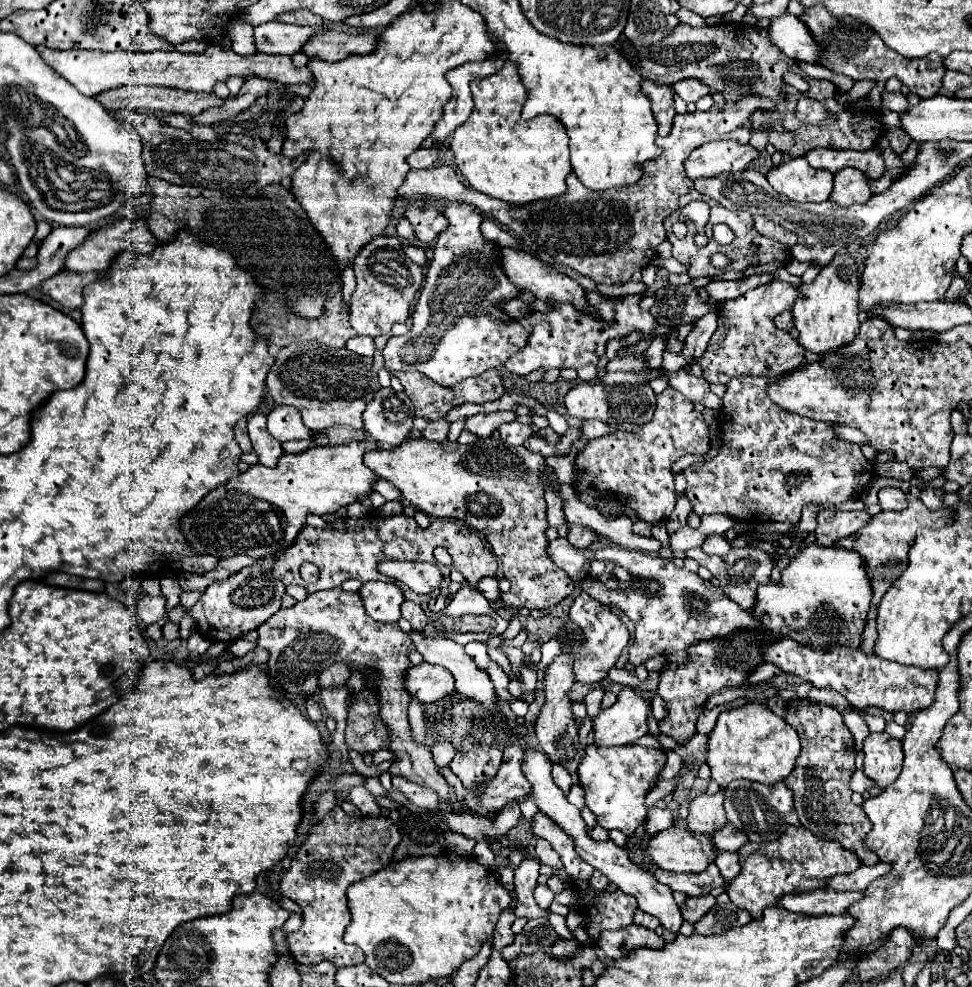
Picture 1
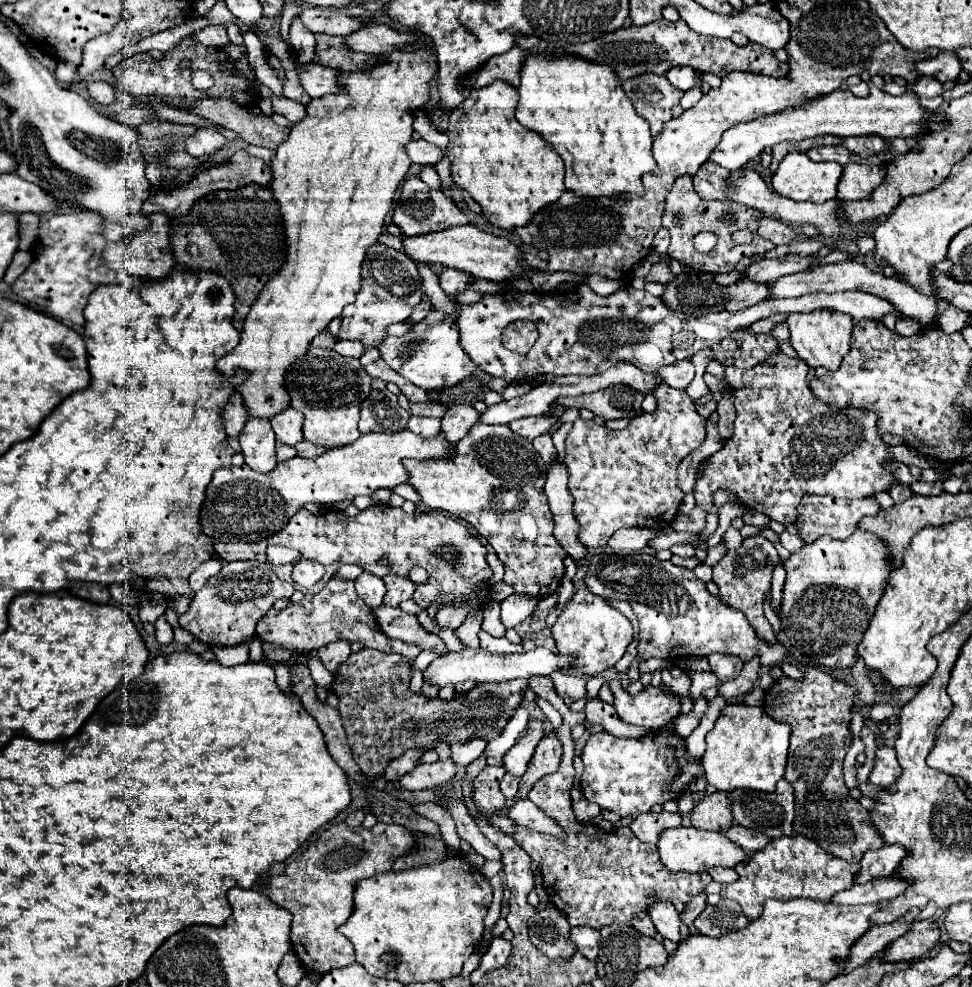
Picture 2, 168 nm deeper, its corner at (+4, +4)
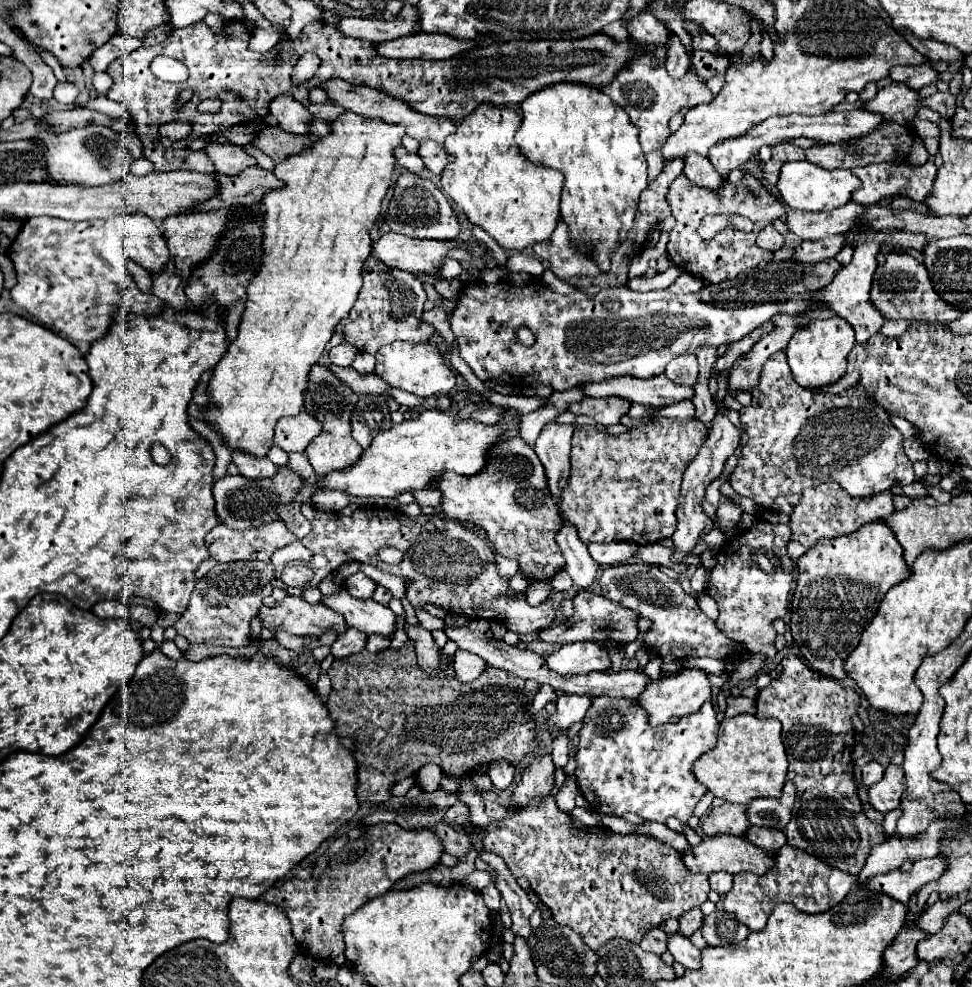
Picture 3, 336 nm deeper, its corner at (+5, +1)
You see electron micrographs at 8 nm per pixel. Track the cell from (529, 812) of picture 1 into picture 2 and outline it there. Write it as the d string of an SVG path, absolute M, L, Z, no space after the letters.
M547 734L535 748L535 754L531 758L531 764L527 766L527 772L521 776L519 784L519 796L527 798L533 784L543 778L545 774L557 772L561 762L561 742L555 738L555 734Z

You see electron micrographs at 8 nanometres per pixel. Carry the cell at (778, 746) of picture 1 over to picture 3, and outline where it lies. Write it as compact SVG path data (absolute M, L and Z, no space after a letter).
M740 713L720 723L718 743L694 763L694 775L716 797L732 803L748 803L756 797L778 797L786 781L786 751L782 743L782 725L778 719L758 719Z

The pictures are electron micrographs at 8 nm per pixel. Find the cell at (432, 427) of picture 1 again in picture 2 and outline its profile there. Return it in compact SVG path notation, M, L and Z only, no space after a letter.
M453 404L441 420L441 430L445 432L447 440L455 444L473 428L473 424L479 422L479 416L481 414L471 404Z

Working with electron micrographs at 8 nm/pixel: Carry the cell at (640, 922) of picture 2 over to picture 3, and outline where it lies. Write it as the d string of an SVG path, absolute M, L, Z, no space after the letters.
M654 927L650 929L642 941L640 941L640 947L650 951L650 953L656 953L656 955L662 955L666 951L666 933L660 929L660 927Z

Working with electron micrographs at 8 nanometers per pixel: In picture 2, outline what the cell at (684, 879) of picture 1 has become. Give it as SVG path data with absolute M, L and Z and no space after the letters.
M569 720L569 722L563 722L559 728L555 728L555 736L559 736L559 742L563 744L563 762L559 764L559 770L555 774L549 774L537 780L529 792L529 800L537 804L545 812L545 816L555 818L557 824L563 824L563 828L567 828L567 840L559 840L543 832L533 832L531 828L523 828L523 826L517 826L515 832L509 834L531 856L531 860L539 864L539 870L543 876L543 888L549 894L549 900L567 916L571 926L591 926L601 930L603 926L609 926L609 924L631 924L631 920L639 912L649 912L653 902L681 900L683 904L687 904L693 896L697 896L699 892L705 892L707 884L711 882L711 876L707 872L687 874L687 872L667 870L659 860L657 846L641 842L627 826L607 832L599 828L597 824L575 820L571 798L569 798L571 784L573 784L573 738L571 738L573 726L577 726L577 722Z

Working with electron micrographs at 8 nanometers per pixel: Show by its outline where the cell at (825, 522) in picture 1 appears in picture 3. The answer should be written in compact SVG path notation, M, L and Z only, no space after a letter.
M822 483L818 487L806 489L802 493L800 503L794 507L790 515L790 529L792 529L792 539L800 541L806 549L810 549L820 537L842 537L850 535L856 529L860 529L866 523L874 523L880 519L886 519L894 511L892 505L892 493L886 491L882 495L872 495L870 499L854 499L838 487L838 483Z

